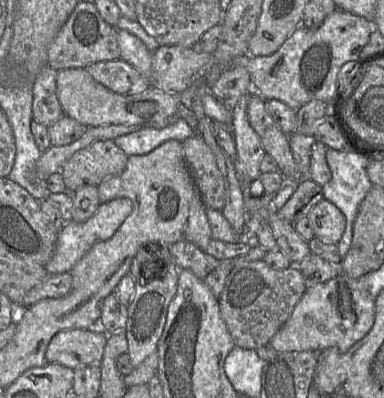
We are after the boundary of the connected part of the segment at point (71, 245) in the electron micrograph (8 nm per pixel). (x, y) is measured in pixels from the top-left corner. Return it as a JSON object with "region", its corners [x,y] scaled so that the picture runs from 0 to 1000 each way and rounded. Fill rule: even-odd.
{"region":[[[305,497],[260,513],[245,538],[221,558],[180,555],[151,585],[141,638],[115,668],[125,691],[182,683],[219,638],[253,608],[294,593],[320,555],[344,533],[344,510],[331,497]]]}

